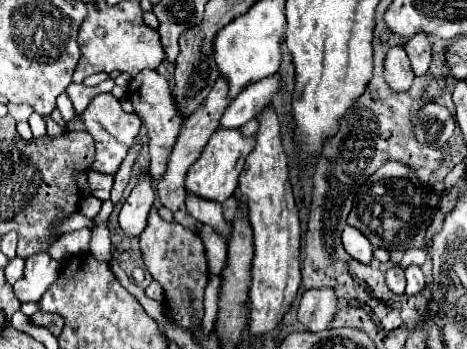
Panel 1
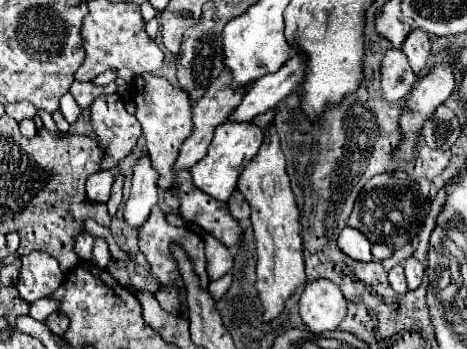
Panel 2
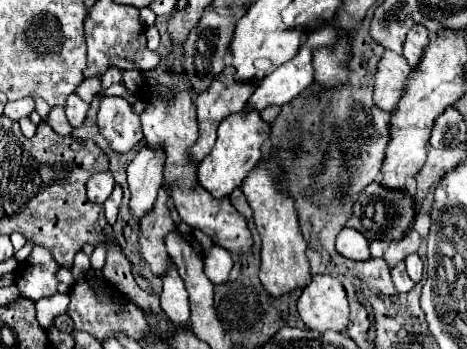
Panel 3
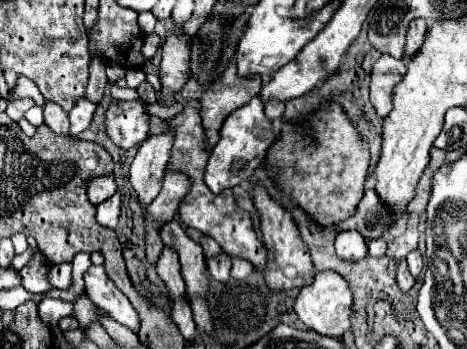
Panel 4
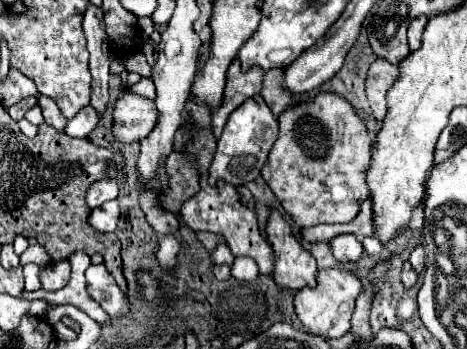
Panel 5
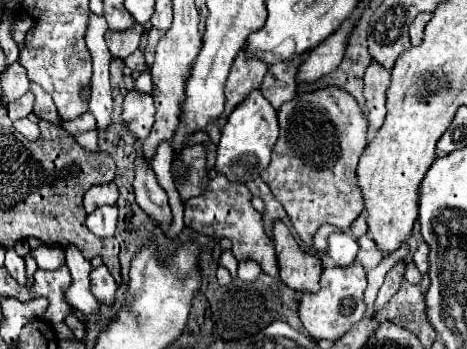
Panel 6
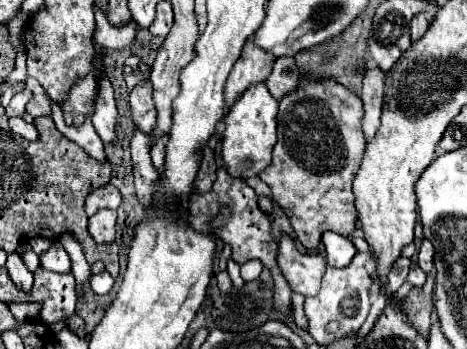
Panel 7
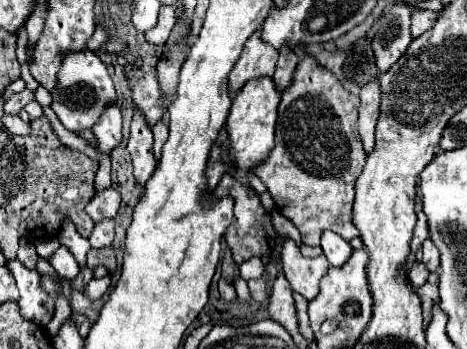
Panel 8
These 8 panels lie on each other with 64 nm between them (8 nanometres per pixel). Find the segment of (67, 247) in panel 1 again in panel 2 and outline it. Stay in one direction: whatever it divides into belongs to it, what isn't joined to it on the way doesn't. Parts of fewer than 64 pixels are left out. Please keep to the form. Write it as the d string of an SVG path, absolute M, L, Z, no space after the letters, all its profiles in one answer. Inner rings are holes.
M90 234L78 236L78 238L76 238L76 244L74 244L74 248L76 248L76 254L78 254L80 258L86 258L86 260L90 260L92 246L94 246L94 238L92 238Z

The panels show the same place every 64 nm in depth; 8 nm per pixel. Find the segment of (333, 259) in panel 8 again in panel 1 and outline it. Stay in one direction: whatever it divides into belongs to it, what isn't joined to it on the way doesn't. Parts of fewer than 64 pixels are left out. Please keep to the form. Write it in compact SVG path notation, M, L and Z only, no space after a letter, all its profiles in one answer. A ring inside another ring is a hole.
M352 226L344 228L342 244L344 244L344 250L352 258L356 258L362 264L370 264L370 260L372 260L372 244L356 228L352 228Z

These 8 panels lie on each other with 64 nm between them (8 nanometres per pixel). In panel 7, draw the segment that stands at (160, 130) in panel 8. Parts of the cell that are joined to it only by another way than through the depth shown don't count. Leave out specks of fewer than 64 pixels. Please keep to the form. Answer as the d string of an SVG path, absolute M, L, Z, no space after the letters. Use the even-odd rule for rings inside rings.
M168 134L160 136L154 142L154 146L152 146L152 162L158 168L158 172L162 172L162 168L164 168L164 148L166 148L166 142L168 142Z

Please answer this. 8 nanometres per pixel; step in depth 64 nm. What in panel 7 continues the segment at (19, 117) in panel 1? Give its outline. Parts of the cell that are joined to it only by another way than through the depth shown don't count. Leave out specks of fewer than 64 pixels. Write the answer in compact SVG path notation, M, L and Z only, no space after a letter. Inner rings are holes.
M26 88L24 92L16 94L16 96L10 100L10 104L6 106L6 114L8 114L8 116L20 116L30 100L32 100L32 92Z

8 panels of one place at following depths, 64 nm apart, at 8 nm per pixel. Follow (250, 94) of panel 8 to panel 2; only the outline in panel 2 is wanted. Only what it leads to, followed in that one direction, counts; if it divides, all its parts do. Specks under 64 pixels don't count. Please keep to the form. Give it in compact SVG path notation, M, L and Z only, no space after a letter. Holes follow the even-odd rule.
M228 120L228 122L220 124L214 132L214 140L208 148L208 154L190 168L196 188L200 188L202 192L210 194L216 200L228 200L230 194L236 190L242 170L258 154L262 140L264 140L264 130L260 126L256 126L252 120L244 122L244 124L236 124L236 120Z

